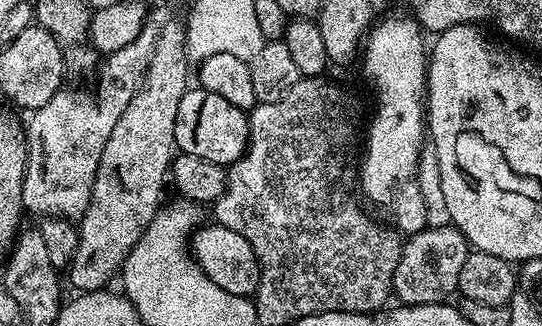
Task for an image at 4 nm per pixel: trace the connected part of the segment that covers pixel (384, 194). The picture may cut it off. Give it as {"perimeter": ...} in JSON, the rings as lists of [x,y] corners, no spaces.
{"perimeter":[[[412,17],[385,18],[379,22],[370,29],[360,59],[361,70],[377,93],[378,110],[369,126],[365,164],[361,170],[359,168],[359,190],[389,213],[388,221],[402,235],[410,236],[420,232],[427,220],[427,212],[421,207],[421,193],[416,180],[417,162],[421,159],[421,147],[427,138],[427,38]]]}

